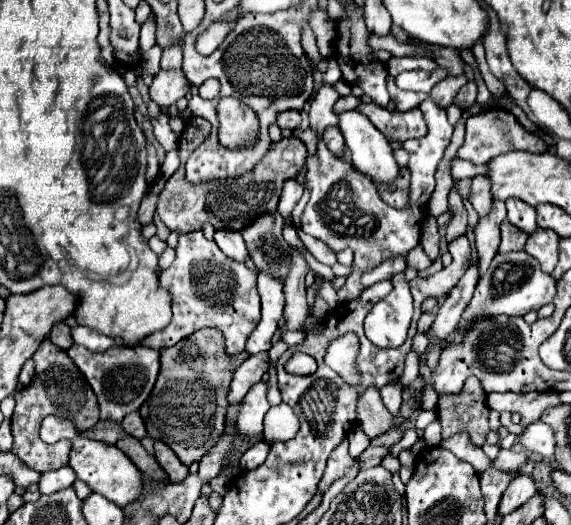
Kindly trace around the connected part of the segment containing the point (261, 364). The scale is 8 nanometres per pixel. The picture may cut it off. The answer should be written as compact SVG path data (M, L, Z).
M267 352L249 356L235 370L235 376L233 376L233 382L231 382L231 388L229 388L229 394L227 394L227 402L239 404L245 398L245 394L249 392L249 388L253 384L257 384L267 370L269 370L269 354Z

